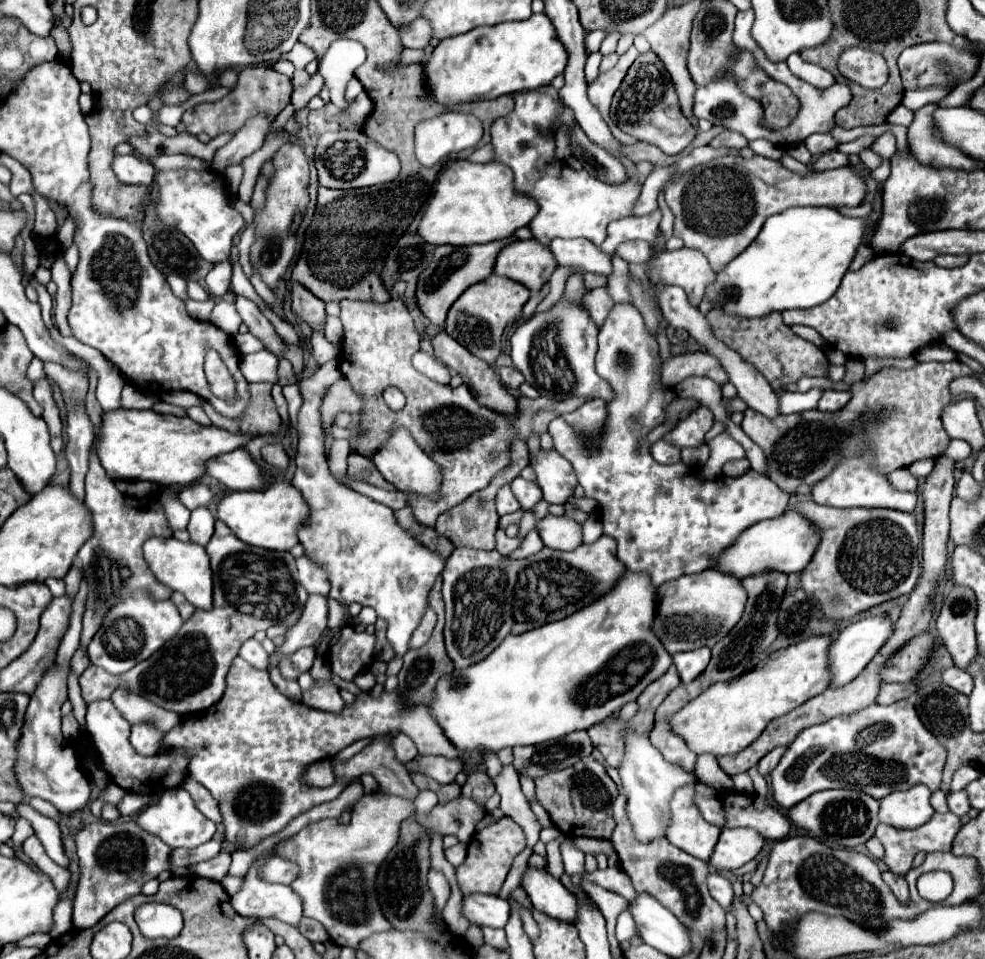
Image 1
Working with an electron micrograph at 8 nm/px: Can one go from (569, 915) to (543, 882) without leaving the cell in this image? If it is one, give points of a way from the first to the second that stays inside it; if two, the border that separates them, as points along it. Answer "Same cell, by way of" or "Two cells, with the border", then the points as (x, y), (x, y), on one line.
Same cell, by way of (551, 900)

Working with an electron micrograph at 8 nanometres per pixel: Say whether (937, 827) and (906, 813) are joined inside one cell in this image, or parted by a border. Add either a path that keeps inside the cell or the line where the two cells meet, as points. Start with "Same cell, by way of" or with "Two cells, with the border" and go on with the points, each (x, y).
Two cells, with the border (880, 822), (895, 827), (895, 829), (916, 829), (928, 823), (928, 820), (931, 820), (931, 817), (936, 812)

